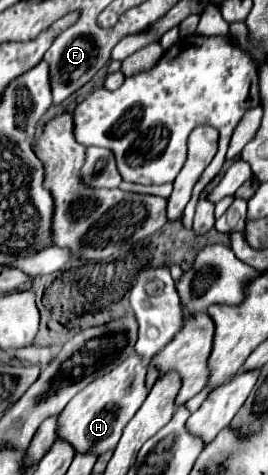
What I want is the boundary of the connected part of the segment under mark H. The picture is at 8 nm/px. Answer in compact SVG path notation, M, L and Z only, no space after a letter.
M134 352L122 364L114 366L108 374L90 382L68 402L68 406L60 414L58 436L66 438L76 448L76 452L104 454L108 450L114 450L124 426L132 420L146 396L146 364L142 356Z

